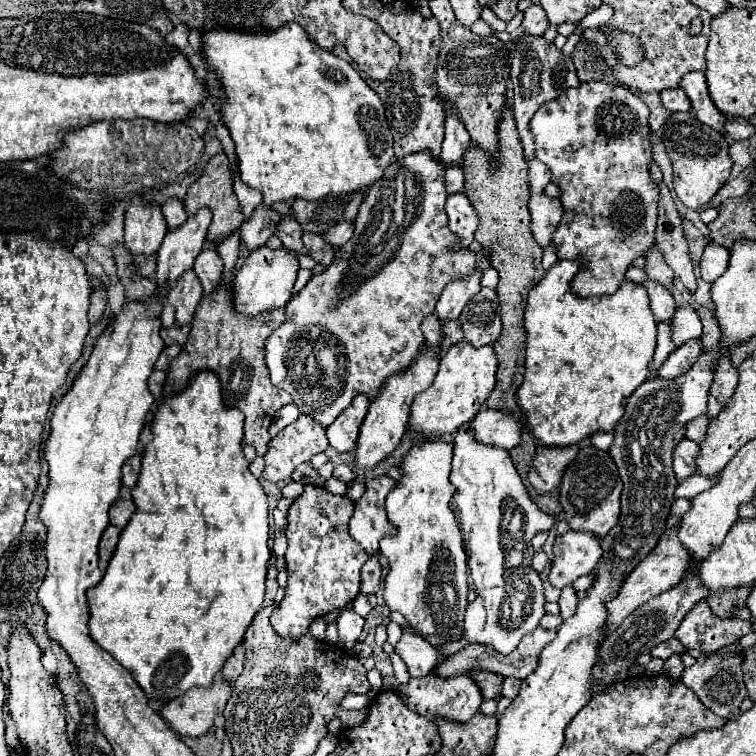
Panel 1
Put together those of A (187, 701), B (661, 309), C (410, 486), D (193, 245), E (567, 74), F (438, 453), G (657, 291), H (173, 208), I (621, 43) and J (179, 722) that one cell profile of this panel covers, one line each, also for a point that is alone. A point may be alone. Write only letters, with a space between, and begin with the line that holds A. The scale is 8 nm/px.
A J
B G
C F
D
E
H
I

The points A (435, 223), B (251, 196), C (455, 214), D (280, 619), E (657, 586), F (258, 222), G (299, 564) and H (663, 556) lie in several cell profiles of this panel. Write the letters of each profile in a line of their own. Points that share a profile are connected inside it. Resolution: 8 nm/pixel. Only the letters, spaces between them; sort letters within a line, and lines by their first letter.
A
B
C
D G
E H
F

